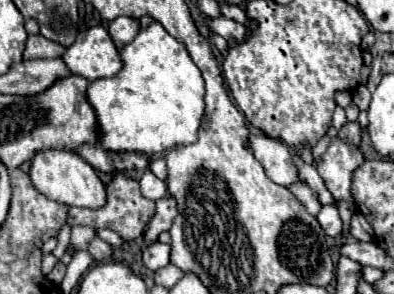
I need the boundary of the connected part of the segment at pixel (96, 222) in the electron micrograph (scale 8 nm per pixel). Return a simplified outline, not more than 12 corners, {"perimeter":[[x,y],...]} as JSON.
{"perimeter":[[113,174],[105,206],[69,208],[69,226],[111,228],[125,242],[143,234],[155,202],[139,182]]}

